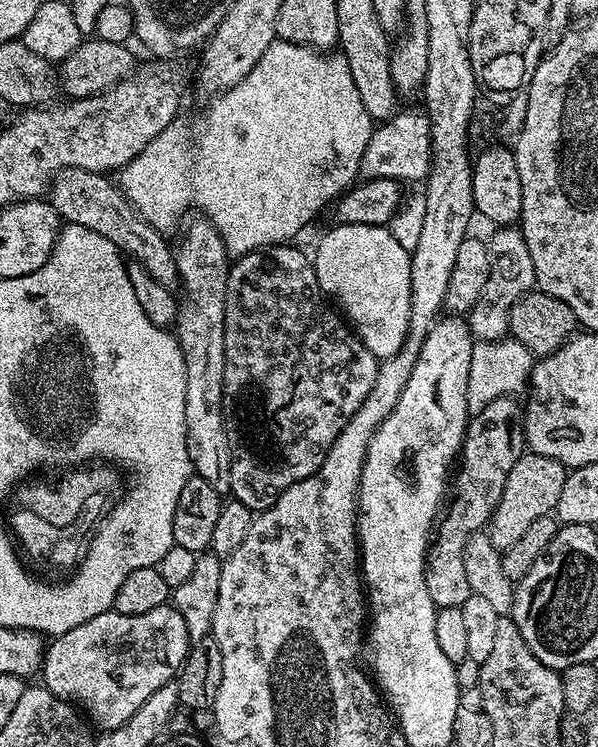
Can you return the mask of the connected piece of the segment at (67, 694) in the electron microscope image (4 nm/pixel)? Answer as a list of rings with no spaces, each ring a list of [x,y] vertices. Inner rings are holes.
[[[171,603],[158,606],[158,610],[150,610],[147,614],[133,616],[115,610],[103,612],[98,614],[98,618],[90,618],[90,622],[74,626],[74,630],[51,641],[44,655],[42,684],[58,698],[71,701],[73,705],[83,709],[90,720],[92,715],[91,723],[97,729],[120,728],[128,721],[130,714],[134,714],[134,710],[138,710],[138,706],[142,706],[142,702],[146,702],[146,698],[154,694],[154,690],[173,683],[188,657],[189,647],[186,621]]]

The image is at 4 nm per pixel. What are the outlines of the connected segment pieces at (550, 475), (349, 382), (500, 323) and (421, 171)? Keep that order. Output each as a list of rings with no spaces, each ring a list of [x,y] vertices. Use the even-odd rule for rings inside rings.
[[[526,450],[514,462],[514,470],[510,470],[510,478],[506,478],[506,490],[502,490],[502,498],[498,506],[492,511],[492,519],[488,521],[486,529],[494,546],[503,554],[523,532],[543,516],[555,513],[558,497],[562,495],[562,486],[566,486],[569,469],[562,462],[554,458],[546,458],[546,454]]]
[[[291,243],[271,244],[268,248],[259,248],[247,252],[245,256],[235,257],[224,289],[224,395],[236,399],[236,412],[240,415],[241,426],[244,427],[244,449],[235,453],[232,462],[231,495],[254,514],[266,511],[284,491],[294,486],[294,482],[302,482],[302,478],[310,478],[320,469],[330,446],[338,438],[338,434],[342,434],[346,422],[350,422],[358,406],[362,406],[362,402],[370,394],[378,367],[373,352],[361,342],[360,337],[342,319],[341,313],[321,292],[316,277],[316,266],[309,253],[307,256],[306,253],[292,247],[296,246]]]
[[[500,226],[495,229],[492,240],[487,241],[490,254],[490,278],[476,299],[476,305],[467,313],[468,329],[477,341],[497,341],[509,335],[510,310],[518,301],[536,288],[534,261],[530,259],[530,249],[519,227]]]
[[[419,109],[408,112],[402,110],[373,129],[370,142],[359,160],[359,177],[363,181],[390,177],[406,184],[416,180],[423,181],[428,175],[431,161],[432,139],[427,113]]]

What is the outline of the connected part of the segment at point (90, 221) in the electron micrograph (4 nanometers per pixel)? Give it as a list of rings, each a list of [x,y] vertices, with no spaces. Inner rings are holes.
[[[80,167],[64,168],[51,181],[48,201],[65,223],[84,225],[86,229],[109,238],[119,251],[143,264],[144,269],[160,285],[175,289],[181,279],[171,243],[166,242],[161,229],[142,219],[117,183],[115,186],[110,179],[105,173],[82,170]]]

